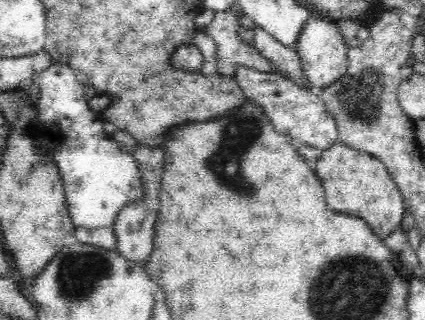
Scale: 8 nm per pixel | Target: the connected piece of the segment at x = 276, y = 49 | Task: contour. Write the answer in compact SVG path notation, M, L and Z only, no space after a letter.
M260 27L253 28L253 31L255 35L252 47L268 60L270 67L272 67L272 72L294 82L302 89L310 90L310 80L306 77L297 51L288 49Z

